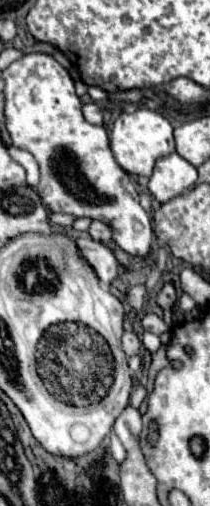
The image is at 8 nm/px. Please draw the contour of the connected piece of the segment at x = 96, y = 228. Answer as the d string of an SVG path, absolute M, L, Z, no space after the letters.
M93 221L87 233L89 233L93 239L97 239L97 241L103 241L103 243L111 241L111 229L109 229L103 221Z

